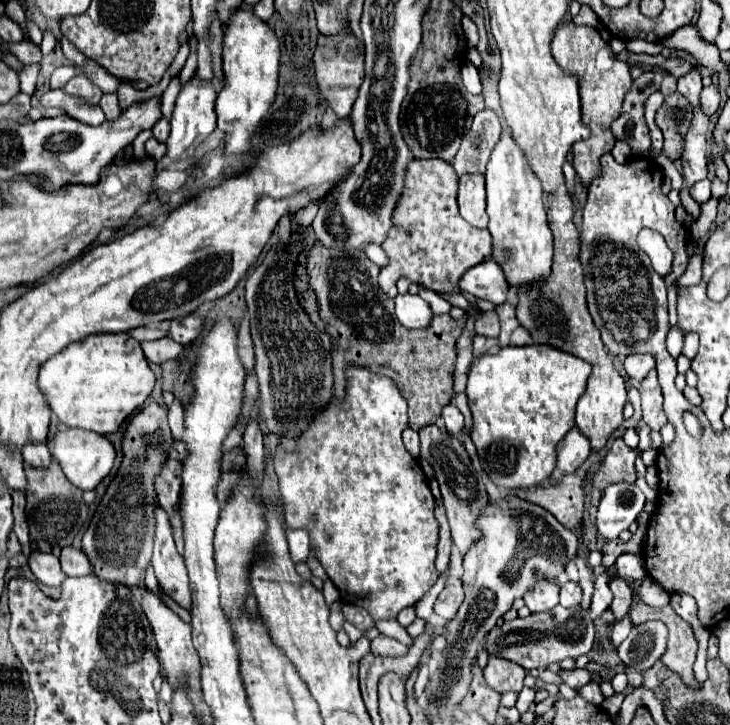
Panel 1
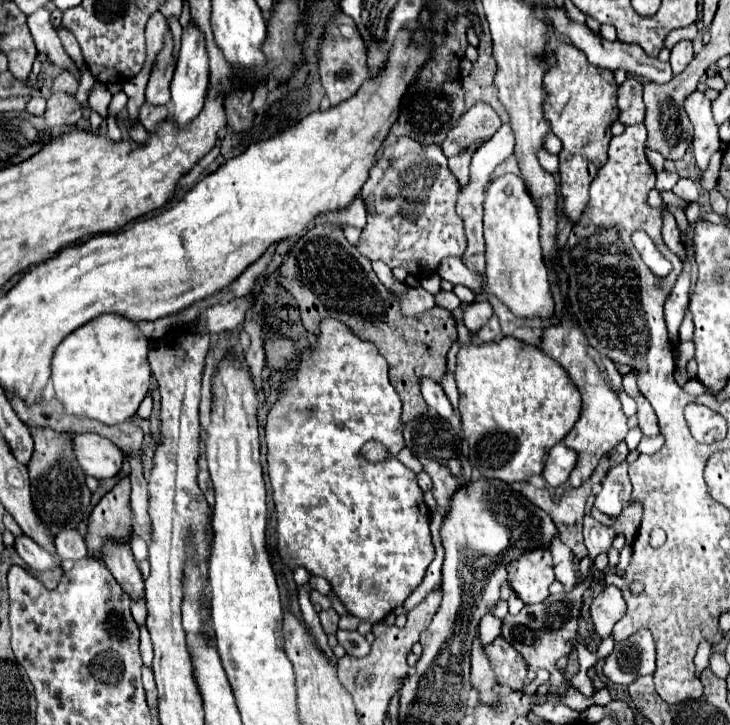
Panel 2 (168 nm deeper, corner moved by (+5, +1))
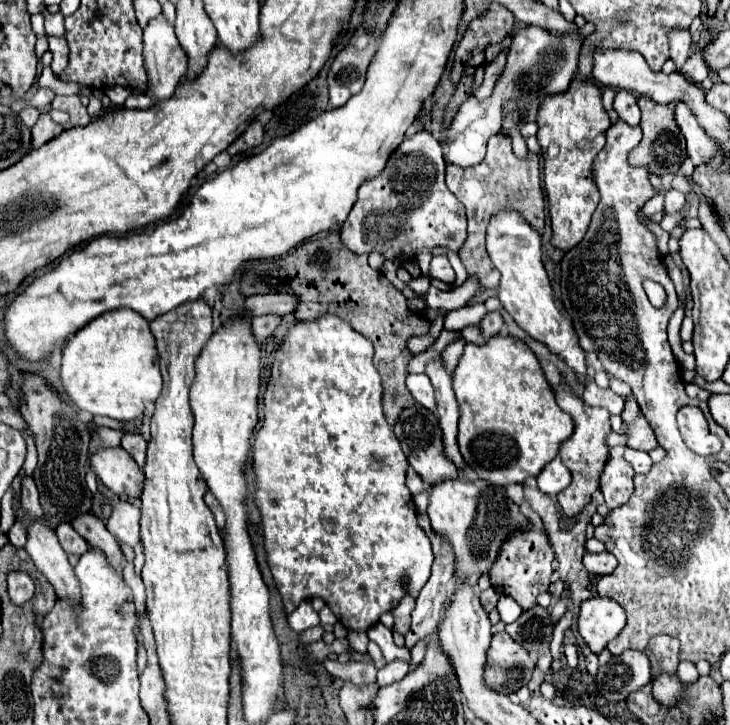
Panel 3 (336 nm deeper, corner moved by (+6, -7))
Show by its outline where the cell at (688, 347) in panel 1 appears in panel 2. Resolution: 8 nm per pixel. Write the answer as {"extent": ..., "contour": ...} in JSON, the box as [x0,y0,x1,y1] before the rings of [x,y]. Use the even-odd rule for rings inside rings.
{"extent":[679,310,693,342],"contour":[[[689,310],[685,312],[685,318],[683,318],[683,322],[681,322],[679,338],[681,338],[681,342],[687,342],[687,340],[693,338],[693,320],[691,320],[691,312],[689,312]]]}

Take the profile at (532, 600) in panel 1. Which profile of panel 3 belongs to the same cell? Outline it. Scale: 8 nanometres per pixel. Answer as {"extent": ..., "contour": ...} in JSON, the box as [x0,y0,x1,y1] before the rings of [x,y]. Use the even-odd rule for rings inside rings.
{"extent":[490,526,554,610],"contour":[[[528,526],[522,530],[516,530],[514,536],[510,536],[500,554],[498,560],[494,562],[492,570],[490,570],[490,580],[492,586],[506,596],[512,596],[522,610],[530,610],[536,606],[536,598],[542,592],[548,592],[550,586],[550,576],[552,576],[552,560],[554,560],[554,552],[548,544],[548,536],[544,530],[536,528],[536,526]]]}

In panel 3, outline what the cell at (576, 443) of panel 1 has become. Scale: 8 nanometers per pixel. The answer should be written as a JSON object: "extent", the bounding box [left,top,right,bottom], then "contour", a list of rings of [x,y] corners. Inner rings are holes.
{"extent":[538,456,572,496],"contour":[[[558,456],[548,462],[544,466],[544,470],[538,474],[538,488],[548,494],[548,496],[558,496],[558,492],[562,492],[572,480],[570,470],[562,464],[562,460],[558,460]]]}

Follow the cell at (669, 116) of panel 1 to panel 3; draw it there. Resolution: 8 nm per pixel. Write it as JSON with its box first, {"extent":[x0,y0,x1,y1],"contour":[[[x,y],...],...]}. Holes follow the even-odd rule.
{"extent":[628,96,686,176],"contour":[[[640,96],[638,98],[638,106],[642,110],[640,128],[644,132],[644,138],[628,156],[632,166],[646,166],[652,174],[658,174],[658,176],[662,176],[662,174],[676,174],[678,172],[678,168],[686,160],[686,140],[684,140],[676,120],[674,120],[676,104],[678,102],[658,104],[654,100],[650,100],[648,96]]]}

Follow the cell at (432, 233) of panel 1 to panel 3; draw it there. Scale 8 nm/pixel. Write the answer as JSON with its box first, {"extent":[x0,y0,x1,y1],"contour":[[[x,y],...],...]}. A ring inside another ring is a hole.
{"extent":[340,130,466,262],"contour":[[[426,130],[416,132],[412,138],[404,140],[390,156],[386,168],[376,176],[366,180],[358,190],[358,200],[340,228],[340,238],[354,254],[372,254],[378,252],[384,258],[410,262],[420,252],[432,254],[434,248],[446,248],[458,252],[466,240],[466,214],[456,196],[446,188],[444,182],[444,158],[440,142]]]}

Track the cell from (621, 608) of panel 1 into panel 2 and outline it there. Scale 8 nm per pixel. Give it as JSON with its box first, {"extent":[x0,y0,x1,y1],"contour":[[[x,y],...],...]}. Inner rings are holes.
{"extent":[591,586,625,638],"contour":[[[607,586],[599,596],[591,602],[591,620],[595,626],[595,632],[601,638],[607,638],[613,630],[613,626],[623,618],[625,604],[619,588]]]}

